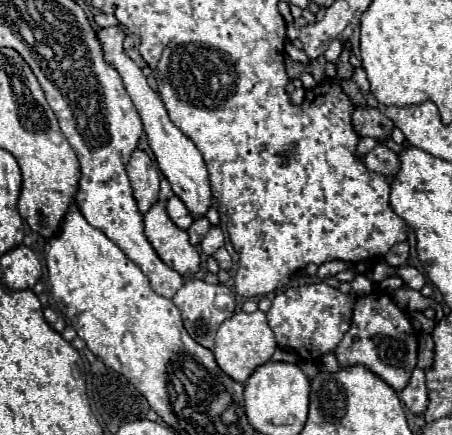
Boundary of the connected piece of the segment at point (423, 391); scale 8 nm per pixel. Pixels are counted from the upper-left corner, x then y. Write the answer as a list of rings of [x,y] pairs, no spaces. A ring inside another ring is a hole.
[[[422,369],[412,371],[412,379],[410,379],[408,387],[400,393],[400,399],[414,415],[418,415],[418,417],[424,415],[424,409],[428,407],[428,387],[426,387]]]

